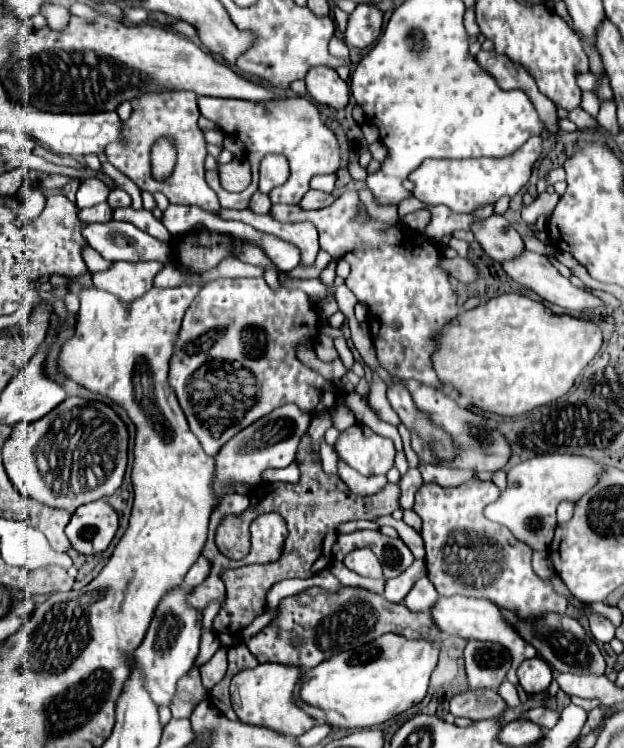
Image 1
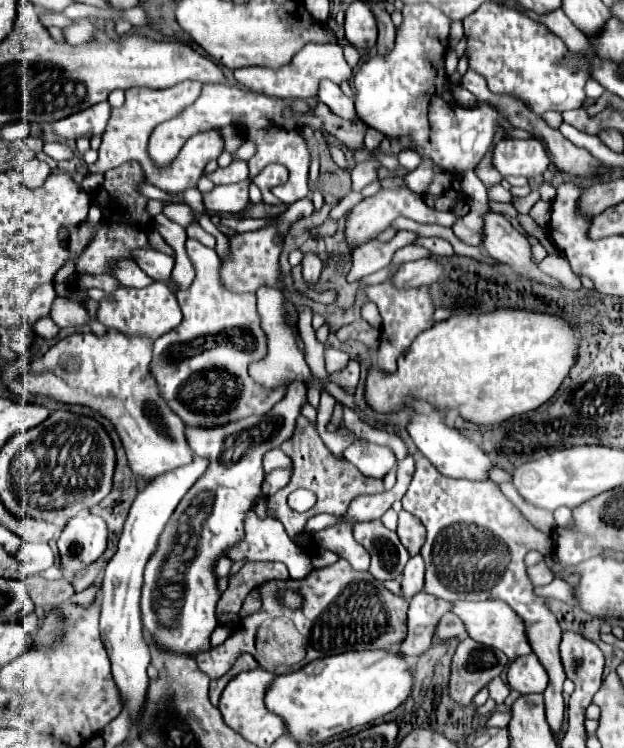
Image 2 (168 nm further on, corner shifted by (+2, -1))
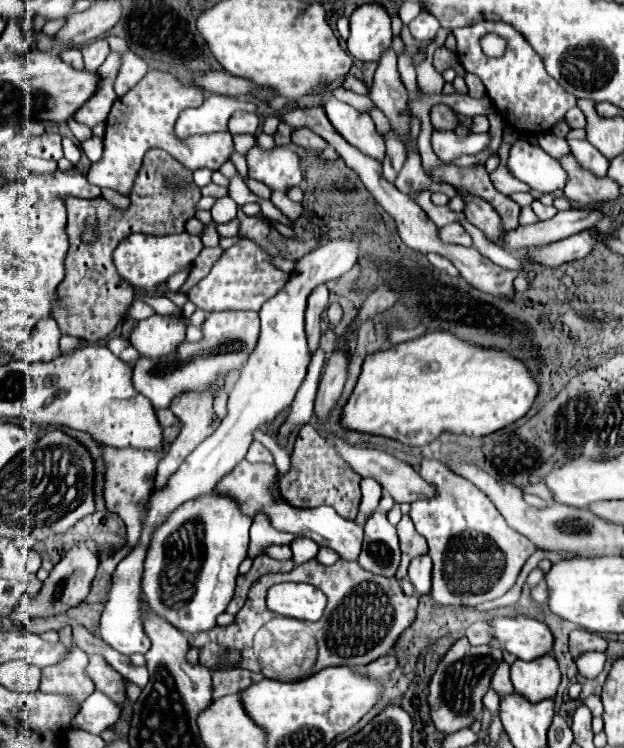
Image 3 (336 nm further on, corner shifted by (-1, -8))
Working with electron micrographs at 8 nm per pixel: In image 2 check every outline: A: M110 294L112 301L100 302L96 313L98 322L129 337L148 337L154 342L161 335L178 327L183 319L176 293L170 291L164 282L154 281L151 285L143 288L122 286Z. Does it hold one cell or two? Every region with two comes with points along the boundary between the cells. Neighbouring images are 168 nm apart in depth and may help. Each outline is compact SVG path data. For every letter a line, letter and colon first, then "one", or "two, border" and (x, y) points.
A: one

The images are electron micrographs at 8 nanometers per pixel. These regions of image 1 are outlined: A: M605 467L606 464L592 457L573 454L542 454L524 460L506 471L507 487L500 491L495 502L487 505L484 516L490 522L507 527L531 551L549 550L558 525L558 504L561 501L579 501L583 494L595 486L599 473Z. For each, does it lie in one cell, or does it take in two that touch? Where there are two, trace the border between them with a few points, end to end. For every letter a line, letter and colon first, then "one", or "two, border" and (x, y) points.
A: one

